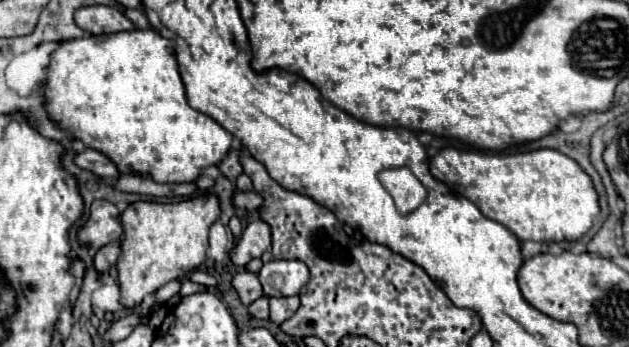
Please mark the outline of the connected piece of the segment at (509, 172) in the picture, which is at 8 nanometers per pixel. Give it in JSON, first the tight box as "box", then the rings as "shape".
{"box":[431,148,599,242],"shape":[[[445,148],[431,158],[431,174],[445,182],[453,194],[471,200],[487,218],[507,226],[519,240],[535,242],[573,242],[589,232],[593,220],[599,216],[599,194],[589,174],[569,156],[557,150],[533,150],[523,154],[485,154],[473,150]]]}

